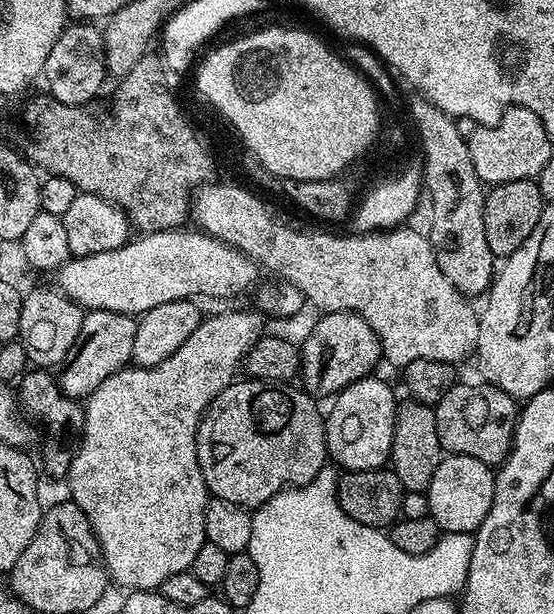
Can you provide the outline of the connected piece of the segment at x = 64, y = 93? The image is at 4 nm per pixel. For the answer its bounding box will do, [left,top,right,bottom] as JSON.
[42,22,108,106]

